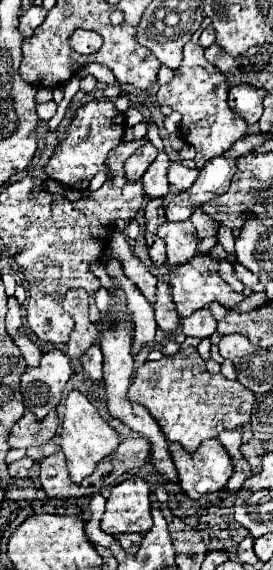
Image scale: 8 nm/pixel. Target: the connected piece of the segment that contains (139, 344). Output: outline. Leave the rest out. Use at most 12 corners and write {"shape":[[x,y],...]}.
{"shape":[[116,259],[106,273],[122,291],[134,323],[132,355],[154,341],[154,309]]}

